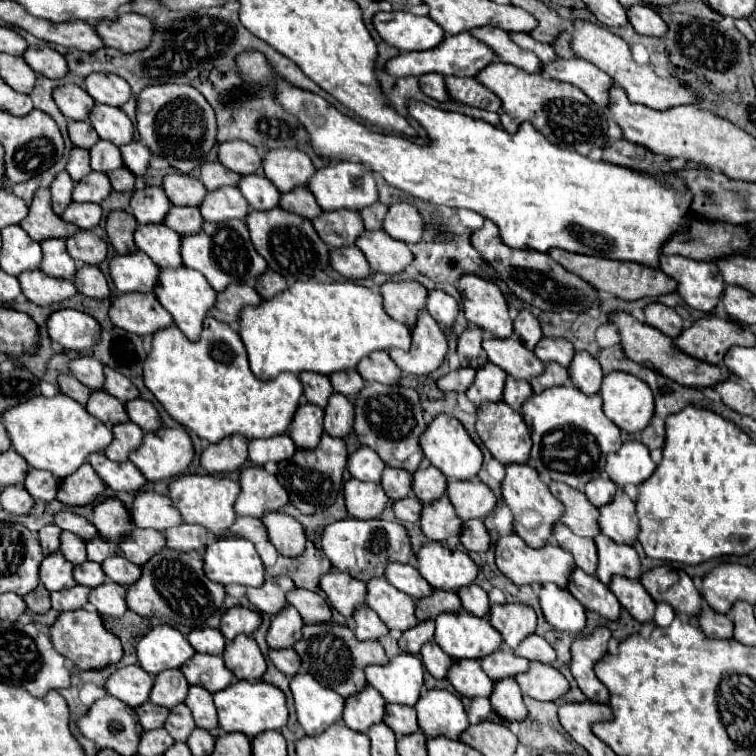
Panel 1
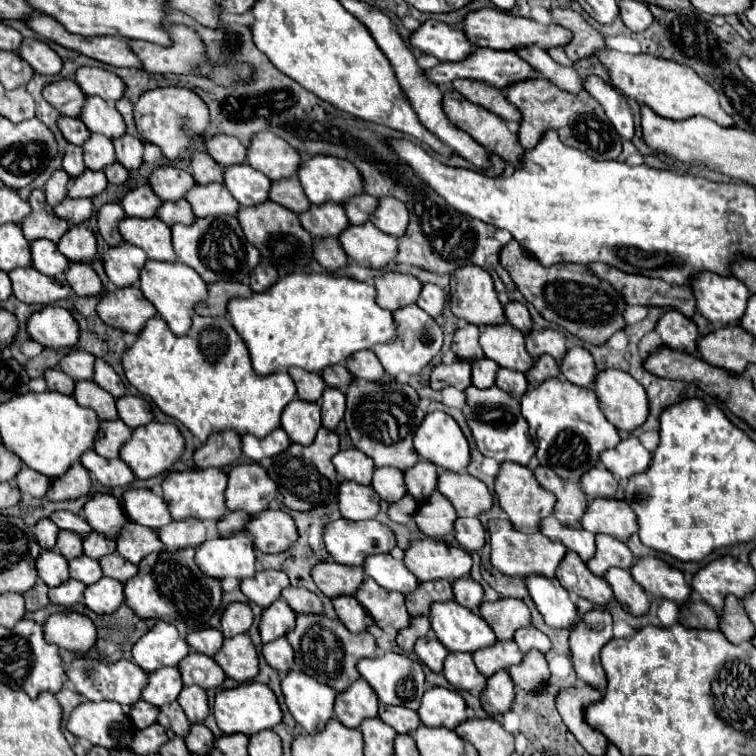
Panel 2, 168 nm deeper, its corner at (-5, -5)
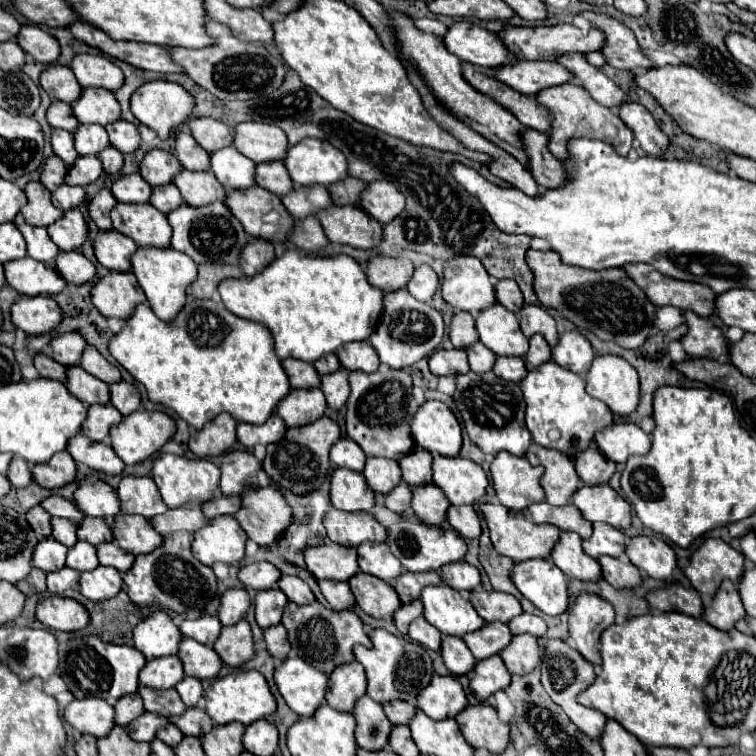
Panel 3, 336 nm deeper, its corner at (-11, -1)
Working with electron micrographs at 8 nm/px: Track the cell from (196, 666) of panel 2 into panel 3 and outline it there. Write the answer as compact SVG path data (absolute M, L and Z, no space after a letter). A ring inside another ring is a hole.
M185 638L177 654L185 666L185 674L199 680L213 680L221 670L221 660L217 652L209 646L203 646L191 638Z

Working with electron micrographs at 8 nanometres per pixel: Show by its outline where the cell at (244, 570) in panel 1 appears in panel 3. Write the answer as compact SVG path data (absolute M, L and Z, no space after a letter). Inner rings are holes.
M219 516L219 520L211 520L195 532L191 550L205 566L213 566L215 562L239 564L245 558L245 542L247 534L237 520L233 516Z

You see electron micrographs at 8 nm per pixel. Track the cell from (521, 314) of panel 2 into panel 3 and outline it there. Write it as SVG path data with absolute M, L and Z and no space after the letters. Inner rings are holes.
M499 280L495 284L495 294L497 294L497 302L501 306L505 306L507 310L515 312L515 314L519 314L521 308L525 306L523 294L521 294L521 290L519 290L519 286L517 286L515 280L503 280L503 282Z

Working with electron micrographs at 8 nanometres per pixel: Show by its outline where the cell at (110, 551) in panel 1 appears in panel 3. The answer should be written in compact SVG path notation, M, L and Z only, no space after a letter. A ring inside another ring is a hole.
M85 516L83 524L79 524L77 536L79 536L79 540L85 540L85 542L89 542L93 546L113 540L113 532L107 526L107 522L105 520L95 520L91 516Z

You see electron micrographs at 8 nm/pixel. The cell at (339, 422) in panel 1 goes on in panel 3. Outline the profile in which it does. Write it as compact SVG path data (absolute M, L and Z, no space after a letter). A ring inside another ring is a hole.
M339 370L339 372L333 372L333 374L323 376L321 390L323 390L325 398L327 398L329 408L339 410L339 408L347 402L347 398L349 398L349 382L347 382L347 374Z

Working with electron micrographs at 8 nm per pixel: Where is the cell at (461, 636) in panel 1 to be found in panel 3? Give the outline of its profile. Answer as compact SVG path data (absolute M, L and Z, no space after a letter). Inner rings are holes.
M429 586L421 592L423 616L445 636L465 636L485 626L473 604L451 586Z

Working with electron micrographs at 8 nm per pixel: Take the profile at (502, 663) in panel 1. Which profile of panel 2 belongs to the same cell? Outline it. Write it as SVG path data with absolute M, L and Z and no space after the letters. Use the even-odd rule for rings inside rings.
M497 640L497 644L493 644L493 648L485 648L485 652L473 652L475 666L485 676L491 676L493 672L497 672L501 668L507 670L509 666L519 664L521 658L523 658L523 654L513 640L507 640L507 642Z

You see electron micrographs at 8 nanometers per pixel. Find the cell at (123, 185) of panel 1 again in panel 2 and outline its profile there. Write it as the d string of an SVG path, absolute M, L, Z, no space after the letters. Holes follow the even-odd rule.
M117 162L109 164L109 168L105 168L103 172L105 172L109 184L123 184L123 182L129 178L129 172L125 170L125 166L121 166L121 164L117 164Z

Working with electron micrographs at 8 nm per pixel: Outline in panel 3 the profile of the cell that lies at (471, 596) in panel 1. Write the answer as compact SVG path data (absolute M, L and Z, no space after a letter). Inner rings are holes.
M459 562L459 564L451 564L447 568L441 568L439 572L443 576L443 582L459 592L471 592L475 588L481 586L481 574L475 566L467 564L467 562Z

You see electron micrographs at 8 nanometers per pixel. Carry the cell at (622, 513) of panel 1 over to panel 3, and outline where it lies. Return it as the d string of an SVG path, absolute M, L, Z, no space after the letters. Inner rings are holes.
M581 486L573 496L573 504L589 522L605 522L619 530L631 524L631 506L611 486Z

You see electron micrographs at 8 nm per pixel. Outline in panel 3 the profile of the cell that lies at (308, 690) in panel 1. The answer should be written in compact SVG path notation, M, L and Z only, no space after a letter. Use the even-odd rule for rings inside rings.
M287 658L275 670L275 682L287 706L301 718L311 718L325 702L327 676L301 658Z

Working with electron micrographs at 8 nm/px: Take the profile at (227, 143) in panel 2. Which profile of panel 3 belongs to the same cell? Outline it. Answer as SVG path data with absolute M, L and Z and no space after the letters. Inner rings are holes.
M193 118L187 122L199 146L203 146L209 154L233 146L233 132L219 120L213 118Z

